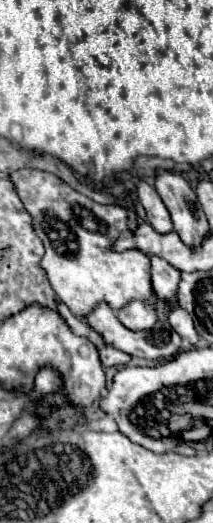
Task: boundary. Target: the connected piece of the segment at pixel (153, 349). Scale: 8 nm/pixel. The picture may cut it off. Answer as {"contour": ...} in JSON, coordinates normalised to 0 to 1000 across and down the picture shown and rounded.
{"contour":[[[498,577],[460,581],[460,585],[451,585],[423,600],[404,600],[385,612],[404,612],[404,620],[413,620],[432,631],[451,631],[451,635],[488,646],[488,654],[498,654],[507,662],[535,662],[535,665],[554,665],[554,669],[573,669],[573,673],[592,673],[592,677],[610,677],[610,681],[657,681],[657,685],[695,685],[695,688],[808,685],[808,681],[836,677],[845,658],[854,658],[854,646],[836,642],[836,635],[817,635],[789,620],[770,620],[770,623],[751,623],[751,627],[723,627],[723,631],[610,635],[610,631],[545,608],[535,593],[526,593]]]}

